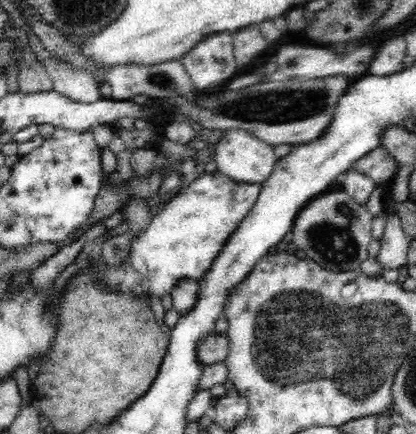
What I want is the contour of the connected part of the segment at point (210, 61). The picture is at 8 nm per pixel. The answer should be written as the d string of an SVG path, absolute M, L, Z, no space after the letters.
M215 33L197 43L179 60L198 92L222 88L241 72L233 48L233 33Z

